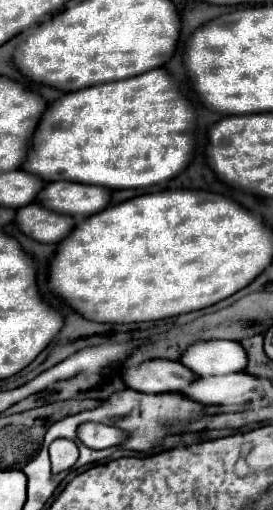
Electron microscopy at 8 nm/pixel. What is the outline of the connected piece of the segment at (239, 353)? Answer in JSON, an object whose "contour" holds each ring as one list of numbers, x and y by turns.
{"contour":[[205,340,193,342,179,358,187,364,195,376,221,376,241,372,247,366,247,354,243,346,233,340]]}

